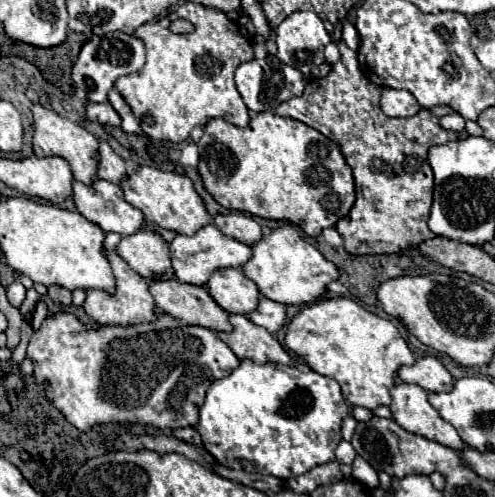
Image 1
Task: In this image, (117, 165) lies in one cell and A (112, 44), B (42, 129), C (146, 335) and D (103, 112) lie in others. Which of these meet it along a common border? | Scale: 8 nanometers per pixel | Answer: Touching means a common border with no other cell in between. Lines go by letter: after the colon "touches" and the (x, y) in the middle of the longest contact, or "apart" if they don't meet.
A: apart
B: touches (98, 159)
C: apart
D: apart

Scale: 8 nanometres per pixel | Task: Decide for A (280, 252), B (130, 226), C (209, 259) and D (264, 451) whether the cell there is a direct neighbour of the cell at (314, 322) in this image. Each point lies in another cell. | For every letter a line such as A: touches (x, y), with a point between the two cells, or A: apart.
A: touches (315, 300)
B: apart
C: apart
D: touches (326, 376)

